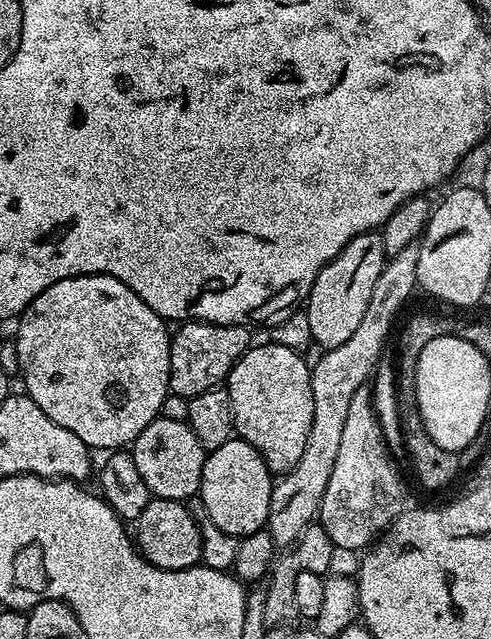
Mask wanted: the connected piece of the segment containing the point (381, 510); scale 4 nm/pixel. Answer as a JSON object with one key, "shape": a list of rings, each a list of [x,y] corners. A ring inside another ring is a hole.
{"shape":[[[368,386],[360,387],[355,389],[355,397],[351,397],[339,454],[335,456],[335,469],[331,469],[319,512],[320,525],[327,529],[327,537],[331,537],[334,548],[341,550],[342,547],[345,551],[360,552],[368,548],[407,507],[405,487],[389,456],[385,431],[373,412],[373,395],[369,390]]]}

